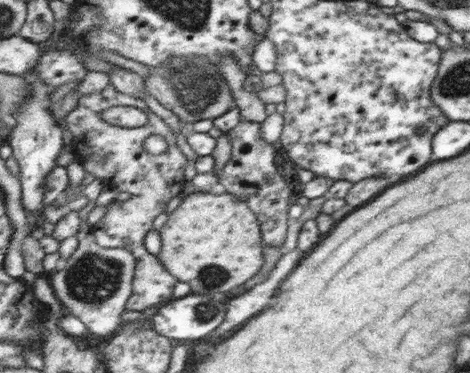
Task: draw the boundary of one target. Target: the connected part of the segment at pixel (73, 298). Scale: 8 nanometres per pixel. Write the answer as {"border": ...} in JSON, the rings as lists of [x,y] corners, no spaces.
{"border":[[[87,230],[78,236],[78,249],[66,258],[64,269],[52,273],[50,286],[65,313],[77,316],[93,337],[108,341],[125,324],[122,314],[133,294],[138,259],[127,248],[100,246]]]}

